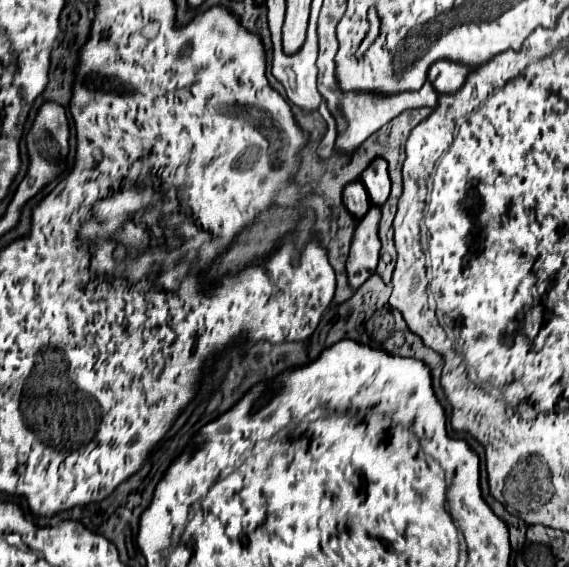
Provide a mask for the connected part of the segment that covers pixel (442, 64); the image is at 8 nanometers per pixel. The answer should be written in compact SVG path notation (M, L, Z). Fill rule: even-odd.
M438 60L430 66L428 80L438 88L438 92L456 92L464 86L466 78L470 76L474 68L468 68L466 64L452 62L452 60Z

